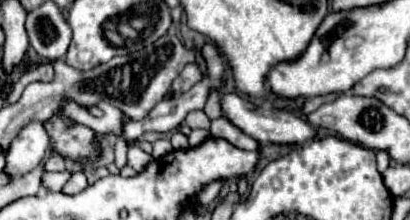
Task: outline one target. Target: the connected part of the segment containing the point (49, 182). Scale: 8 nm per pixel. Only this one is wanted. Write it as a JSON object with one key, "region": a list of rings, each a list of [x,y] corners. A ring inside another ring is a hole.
{"region":[[[59,171],[59,173],[43,173],[43,187],[49,191],[61,191],[63,185],[69,181],[73,173],[71,171]]]}

